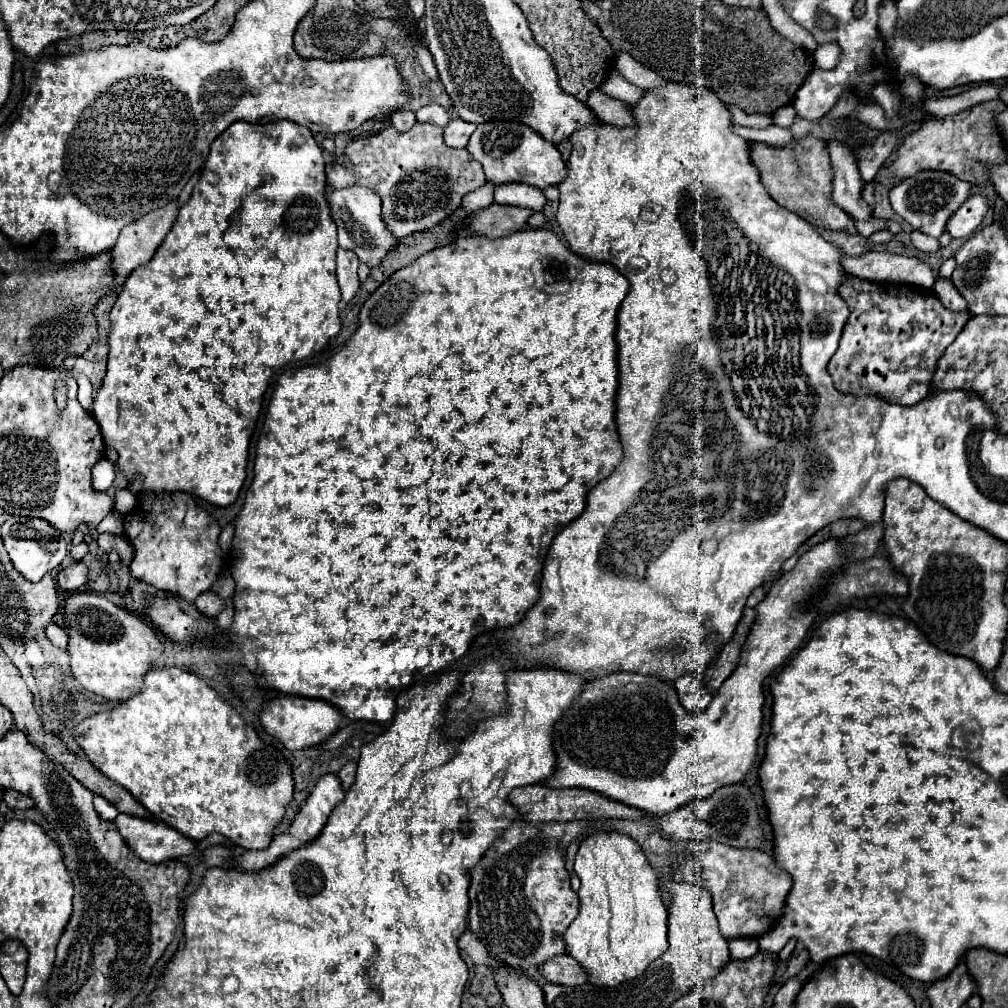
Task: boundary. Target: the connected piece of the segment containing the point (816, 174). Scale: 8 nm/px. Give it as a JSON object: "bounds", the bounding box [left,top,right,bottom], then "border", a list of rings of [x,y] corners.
{"bounds":[751,137,857,233],"border":[[[801,137],[793,139],[783,147],[773,147],[763,141],[751,143],[751,161],[759,169],[761,183],[767,189],[767,193],[785,209],[791,213],[803,217],[815,227],[823,229],[845,229],[847,233],[857,233],[853,227],[853,219],[839,209],[831,199],[831,163],[829,163],[829,151],[825,147],[823,139],[817,137]]]}

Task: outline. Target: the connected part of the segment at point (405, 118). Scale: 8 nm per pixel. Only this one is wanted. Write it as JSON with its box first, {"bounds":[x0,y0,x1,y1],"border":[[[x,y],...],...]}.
{"bounds":[391,111,415,133],"border":[[[399,111],[395,115],[391,115],[391,123],[395,127],[395,131],[403,133],[403,131],[409,131],[413,125],[415,125],[415,113],[413,111]]]}

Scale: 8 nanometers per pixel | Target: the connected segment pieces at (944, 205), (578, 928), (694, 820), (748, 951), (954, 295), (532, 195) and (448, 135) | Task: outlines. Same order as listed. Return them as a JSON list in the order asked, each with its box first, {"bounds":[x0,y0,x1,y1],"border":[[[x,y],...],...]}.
[{"bounds":[889,171,971,237],"border":[[[921,171],[905,181],[901,181],[899,185],[895,185],[889,193],[891,197],[891,207],[893,211],[903,217],[911,229],[921,231],[925,235],[931,237],[939,237],[945,233],[945,223],[947,219],[965,203],[965,199],[969,197],[971,191],[971,183],[965,183],[961,179],[957,179],[951,173],[943,173],[943,171]]]},{"bounds":[563,831,669,987],"border":[[[607,831],[595,833],[581,841],[579,851],[575,855],[575,873],[581,879],[579,889],[579,915],[563,933],[563,941],[567,947],[567,955],[577,959],[577,963],[587,971],[587,981],[599,987],[617,987],[623,981],[639,977],[655,959],[659,959],[669,943],[667,943],[667,909],[659,895],[657,875],[651,869],[643,849],[623,833]]]},{"bounds":[659,783,763,847],"border":[[[737,783],[737,785],[727,785],[717,789],[711,797],[699,801],[699,803],[689,803],[679,807],[677,811],[671,811],[667,815],[661,815],[659,819],[659,829],[675,841],[681,839],[715,839],[719,843],[731,845],[731,847],[759,847],[763,841],[763,831],[761,831],[761,813],[757,807],[763,807],[757,803],[753,797],[751,789]]]},{"bounds":[727,937,759,959],"border":[[[733,937],[727,943],[729,943],[731,957],[735,957],[735,959],[745,959],[759,951],[759,943],[755,937]]]},{"bounds":[933,279,967,311],"border":[[[937,279],[933,293],[939,297],[943,307],[949,307],[949,311],[967,311],[967,303],[959,295],[959,291],[951,283],[951,279]]]},{"bounds":[495,183,547,211],"border":[[[507,183],[495,187],[495,203],[499,205],[519,205],[527,207],[531,211],[541,211],[547,203],[541,189],[535,189],[531,185],[519,185],[519,183]]]},{"bounds":[443,117,475,149],"border":[[[453,117],[451,123],[447,123],[447,127],[443,127],[443,141],[447,147],[461,149],[461,147],[467,147],[467,141],[473,131],[475,131],[473,123],[467,123],[459,117]]]}]

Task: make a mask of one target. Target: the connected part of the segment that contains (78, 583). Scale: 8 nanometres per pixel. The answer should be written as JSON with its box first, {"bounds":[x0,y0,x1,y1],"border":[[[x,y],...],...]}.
{"bounds":[57,561,87,593],"border":[[[81,561],[73,563],[57,573],[57,585],[61,591],[71,593],[71,591],[81,589],[85,583],[87,583],[87,567]]]}

